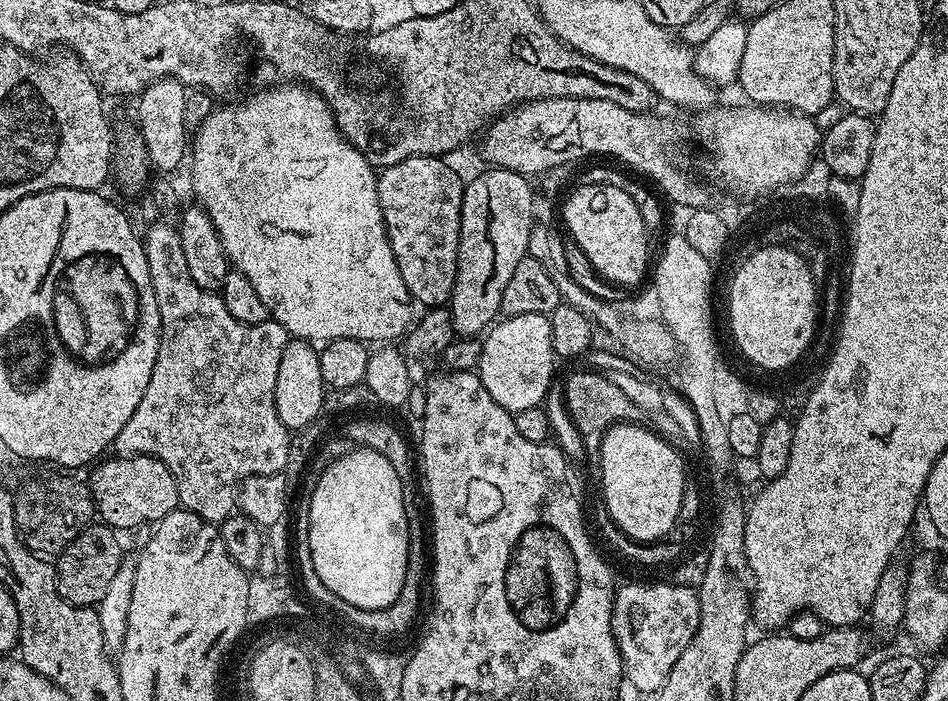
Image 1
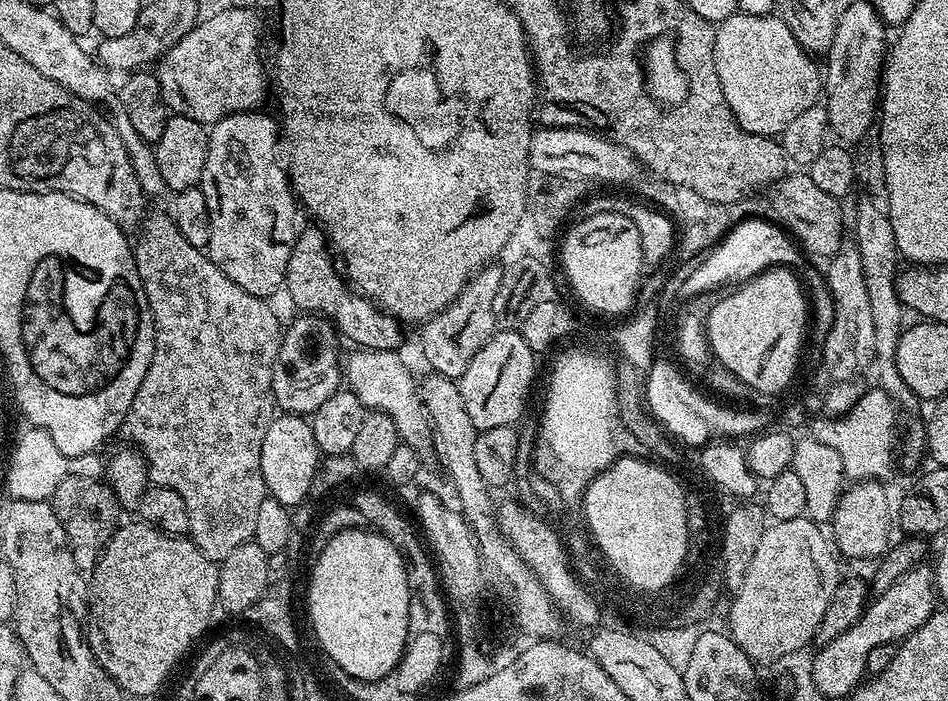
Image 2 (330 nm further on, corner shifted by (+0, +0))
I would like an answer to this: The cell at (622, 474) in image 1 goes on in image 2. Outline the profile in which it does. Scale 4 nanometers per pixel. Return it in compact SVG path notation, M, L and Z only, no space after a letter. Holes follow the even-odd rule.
M625 458L612 464L584 492L584 519L599 555L627 576L629 582L645 589L657 588L683 557L683 505L678 498L677 477L670 476L659 463L647 464L644 458Z

